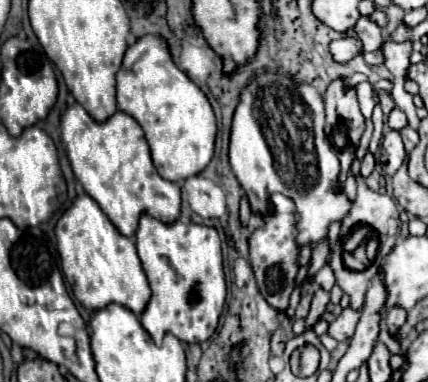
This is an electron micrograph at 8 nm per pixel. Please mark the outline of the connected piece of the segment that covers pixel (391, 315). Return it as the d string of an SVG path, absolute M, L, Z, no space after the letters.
M392 306L392 310L386 312L386 324L388 324L388 330L390 334L394 336L398 332L398 328L406 322L406 310L400 308L400 306Z

